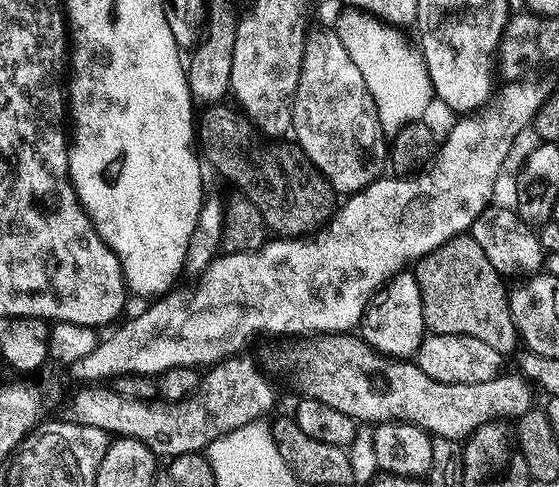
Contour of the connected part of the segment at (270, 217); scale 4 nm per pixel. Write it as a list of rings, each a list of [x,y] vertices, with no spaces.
[[[211,104],[204,109],[207,111],[200,118],[198,115],[197,138],[203,141],[202,157],[211,161],[217,173],[235,178],[236,184],[243,189],[242,197],[256,206],[268,231],[276,230],[276,235],[288,238],[310,235],[336,209],[335,191],[323,181],[322,174],[316,171],[311,162],[304,158],[298,145],[267,144],[260,154],[255,152],[250,159],[235,135],[235,122],[225,107],[223,104]]]

